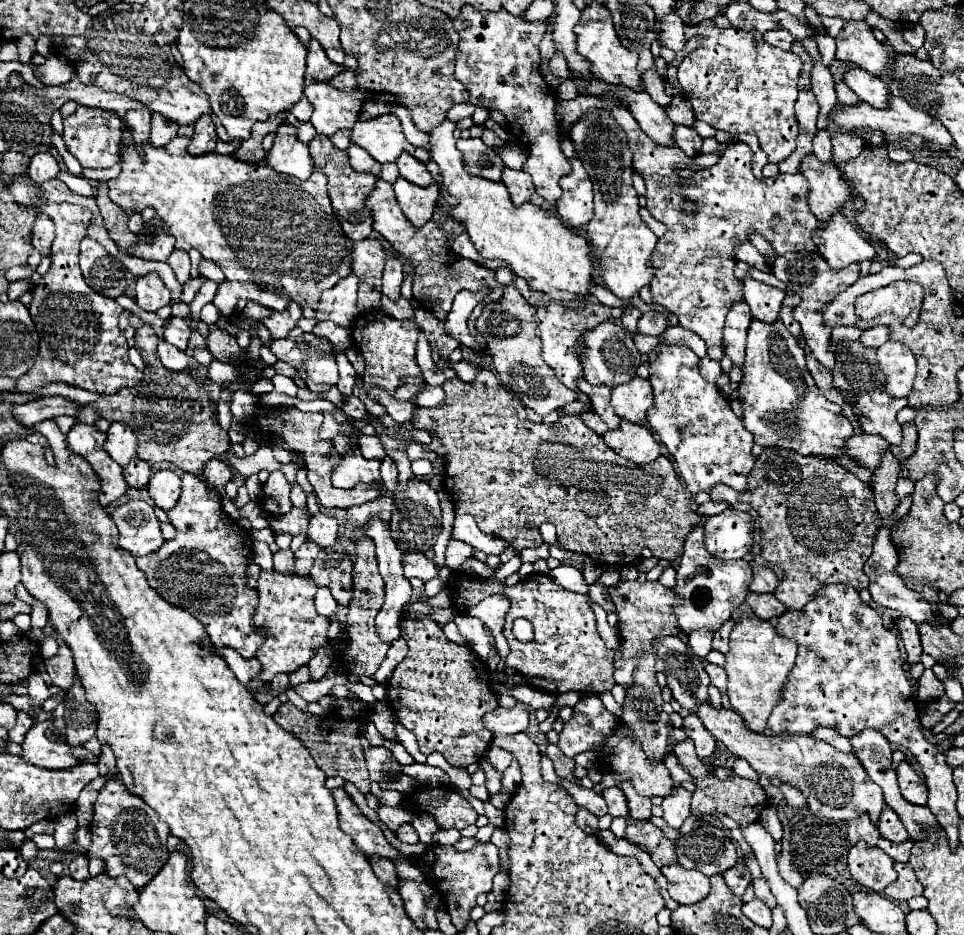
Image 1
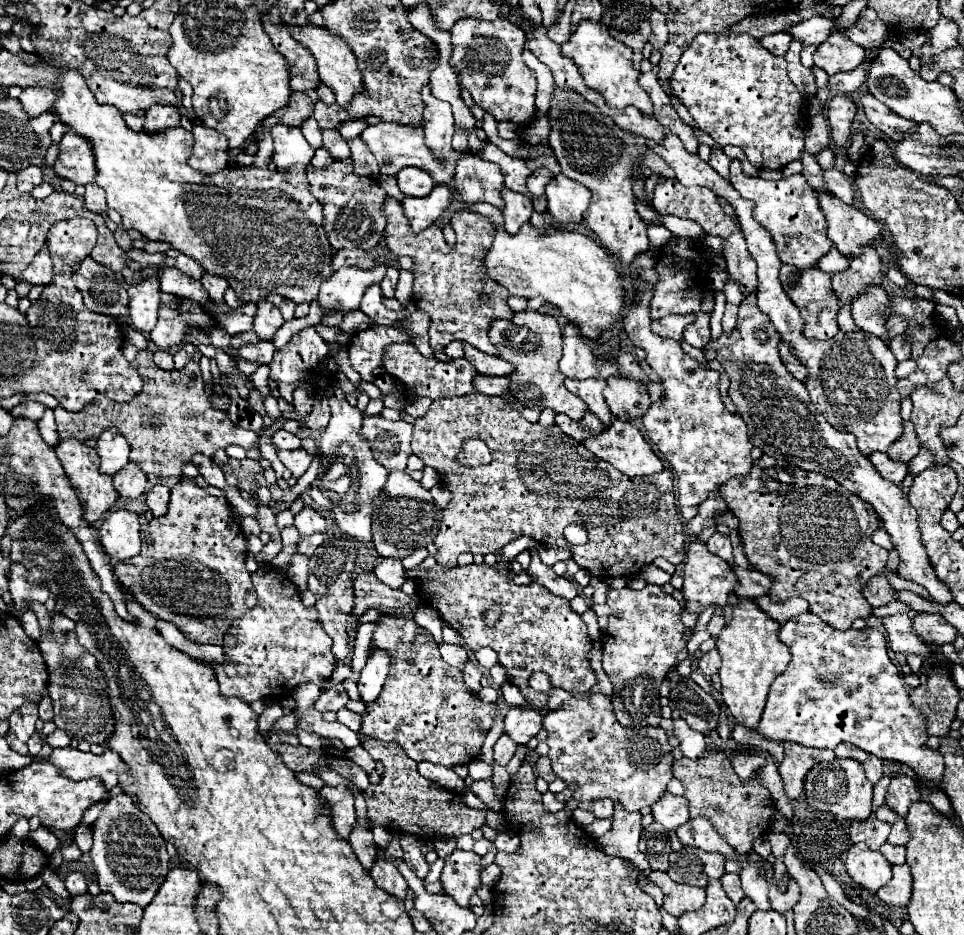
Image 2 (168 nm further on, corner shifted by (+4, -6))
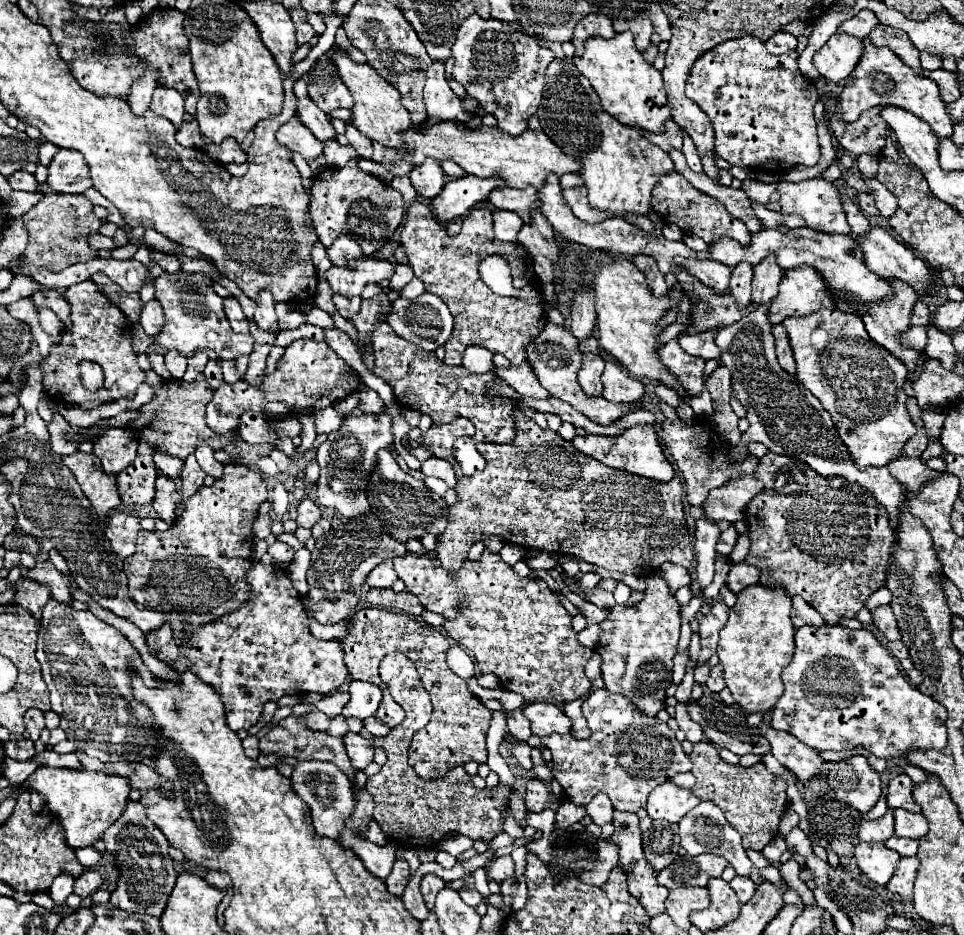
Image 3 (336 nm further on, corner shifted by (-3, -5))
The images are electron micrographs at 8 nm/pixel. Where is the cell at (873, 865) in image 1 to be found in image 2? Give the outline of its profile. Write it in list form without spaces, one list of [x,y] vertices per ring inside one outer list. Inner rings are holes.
[[[854,844],[848,850],[846,870],[850,878],[868,892],[876,892],[892,878],[890,862],[880,852],[868,850],[866,844]]]

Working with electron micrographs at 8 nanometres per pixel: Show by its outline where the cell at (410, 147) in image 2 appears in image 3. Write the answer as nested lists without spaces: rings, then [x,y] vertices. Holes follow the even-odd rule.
[[[443,121],[433,127],[425,127],[423,133],[407,131],[405,143],[407,143],[409,153],[413,155],[411,163],[399,159],[399,155],[395,155],[395,151],[387,151],[385,147],[379,147],[379,143],[373,143],[375,153],[373,153],[371,161],[381,163],[393,175],[409,175],[409,171],[427,157],[435,159],[439,163],[445,159],[453,159],[459,167],[465,169],[467,175],[475,175],[475,177],[483,177],[483,179],[491,177],[491,175],[501,175],[509,187],[517,187],[517,189],[525,189],[527,185],[541,189],[545,185],[547,175],[551,175],[551,173],[561,177],[565,173],[579,173],[583,169],[583,165],[577,159],[565,155],[543,131],[525,129],[517,137],[503,135],[503,131],[499,131],[497,127],[491,127],[491,131],[487,127],[463,131],[461,127]]]

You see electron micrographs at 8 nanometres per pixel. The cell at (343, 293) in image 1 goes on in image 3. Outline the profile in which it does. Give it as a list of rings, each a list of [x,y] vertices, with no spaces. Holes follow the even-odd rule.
[[[361,257],[351,259],[345,267],[329,267],[323,277],[333,293],[339,293],[343,297],[355,297],[363,291],[367,283],[381,283],[385,279],[391,279],[393,273],[395,267],[391,261]]]

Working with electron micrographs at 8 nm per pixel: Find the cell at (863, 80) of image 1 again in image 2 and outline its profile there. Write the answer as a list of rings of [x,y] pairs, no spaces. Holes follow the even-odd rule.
[[[864,92],[860,96],[860,104],[864,108],[866,118],[882,132],[886,132],[888,138],[892,140],[902,140],[904,132],[916,128],[916,122],[906,120],[902,116],[898,116],[896,112],[892,112],[886,104],[882,104],[880,100],[876,100],[870,92]]]

